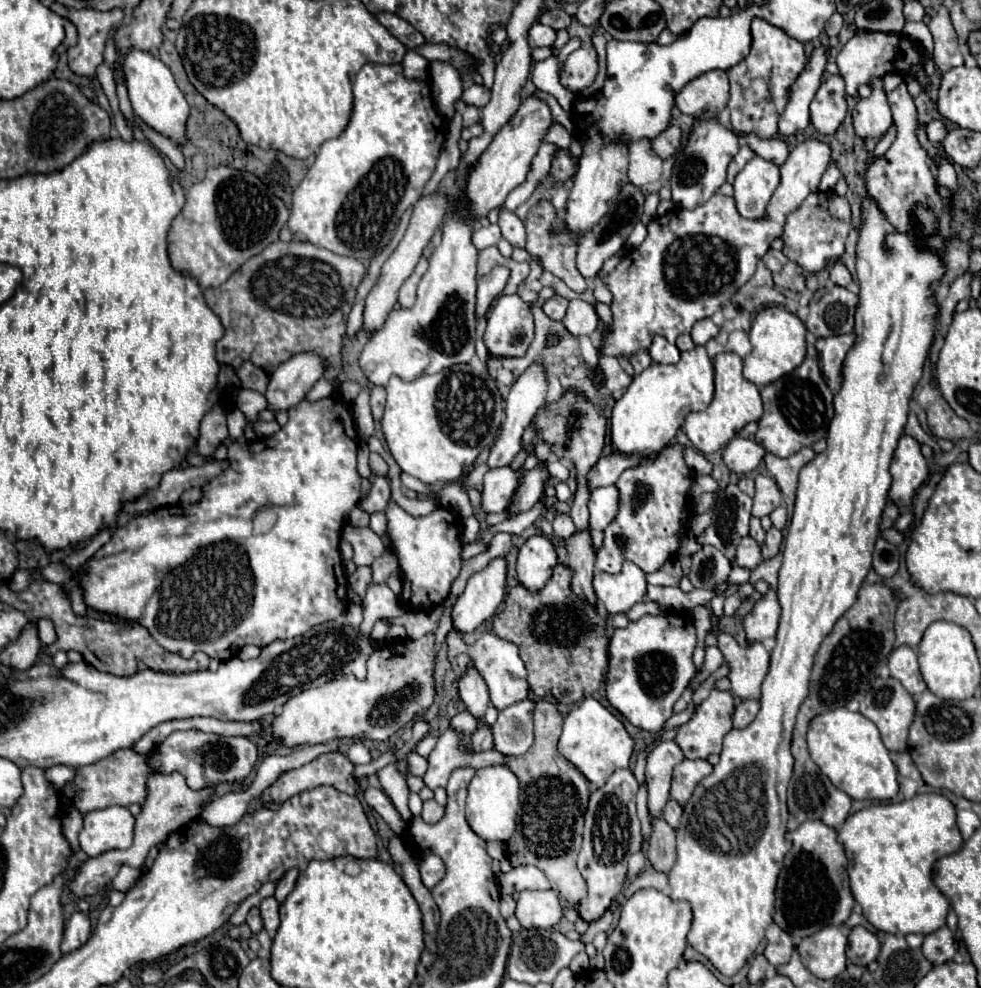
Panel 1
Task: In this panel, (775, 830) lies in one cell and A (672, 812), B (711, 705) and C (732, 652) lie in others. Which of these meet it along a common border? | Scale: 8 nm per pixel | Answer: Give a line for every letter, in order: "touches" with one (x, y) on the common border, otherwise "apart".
A: touches (680, 819)
B: touches (722, 741)
C: touches (764, 676)

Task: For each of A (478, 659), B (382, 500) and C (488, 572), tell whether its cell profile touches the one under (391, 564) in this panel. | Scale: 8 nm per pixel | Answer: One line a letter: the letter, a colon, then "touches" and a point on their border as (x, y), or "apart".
A: apart
B: apart
C: apart

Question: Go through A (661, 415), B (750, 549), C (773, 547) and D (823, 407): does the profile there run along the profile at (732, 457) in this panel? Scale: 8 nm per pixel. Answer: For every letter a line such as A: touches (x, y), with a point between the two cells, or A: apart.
A: apart
B: apart
C: apart
D: touches (760, 445)

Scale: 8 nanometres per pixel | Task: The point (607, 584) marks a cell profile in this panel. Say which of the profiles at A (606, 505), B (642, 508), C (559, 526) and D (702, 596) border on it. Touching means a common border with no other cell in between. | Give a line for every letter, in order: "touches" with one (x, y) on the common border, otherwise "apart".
A: apart
B: touches (621, 567)
C: apart
D: touches (645, 591)

